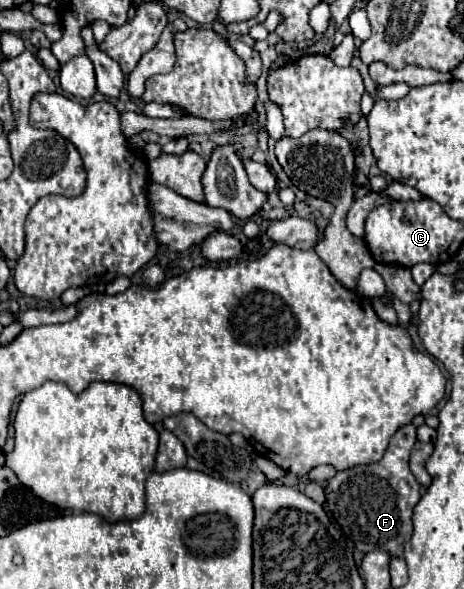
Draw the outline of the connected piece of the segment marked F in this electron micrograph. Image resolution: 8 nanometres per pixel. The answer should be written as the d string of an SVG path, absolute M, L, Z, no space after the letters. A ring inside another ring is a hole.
M403 426L391 438L387 452L377 464L347 472L337 472L335 478L329 480L327 492L327 508L333 518L339 522L343 532L355 542L361 552L371 550L387 550L393 556L403 554L403 544L411 538L411 510L419 502L419 482L409 470L409 452L415 444L415 426Z

